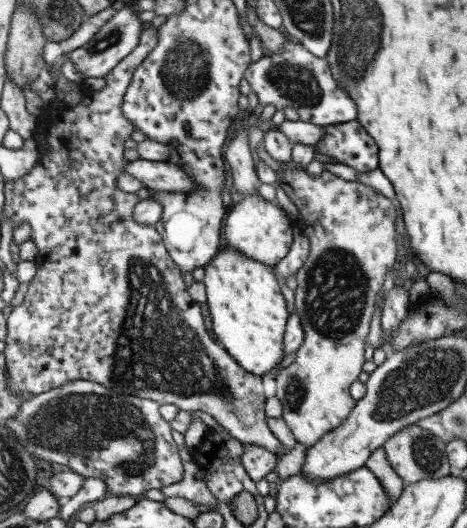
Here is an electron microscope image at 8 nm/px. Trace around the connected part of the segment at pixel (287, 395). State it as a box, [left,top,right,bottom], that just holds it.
[276,161,395,447]

